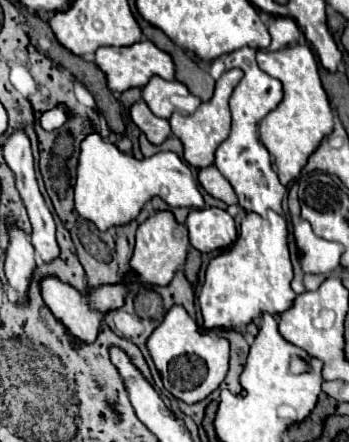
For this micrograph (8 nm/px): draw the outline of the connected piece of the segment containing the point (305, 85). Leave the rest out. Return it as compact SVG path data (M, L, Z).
M289 46L279 52L257 52L257 64L263 72L277 78L283 84L283 100L271 110L259 124L259 136L269 154L273 156L281 184L289 184L299 176L309 156L319 148L321 140L333 132L333 110L329 98L321 86L317 60L309 46Z

